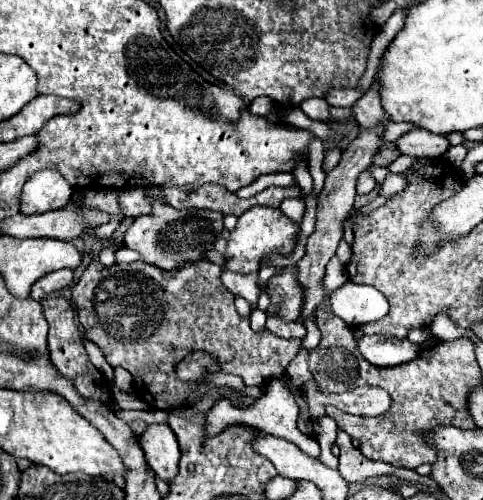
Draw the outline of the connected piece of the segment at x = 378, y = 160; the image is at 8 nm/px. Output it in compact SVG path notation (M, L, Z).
M386 142L386 144L380 146L378 154L374 156L374 164L376 164L376 166L390 166L398 156L400 156L398 148L396 148L392 142Z

